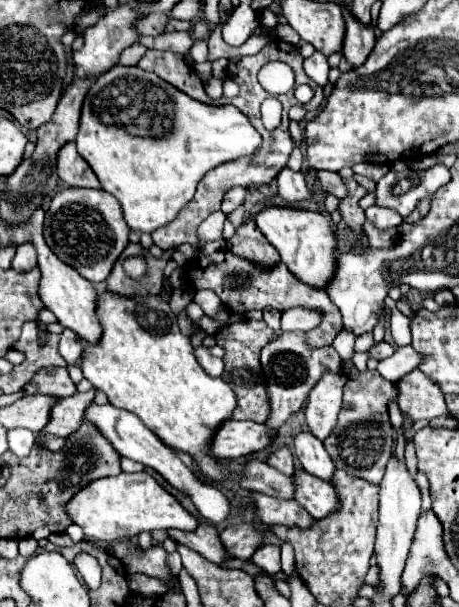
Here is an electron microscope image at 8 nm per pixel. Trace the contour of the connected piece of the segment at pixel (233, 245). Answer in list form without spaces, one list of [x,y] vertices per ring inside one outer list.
[[[246,220],[236,228],[236,234],[226,242],[226,248],[236,256],[262,266],[274,266],[280,260],[274,246],[260,234],[258,226],[252,220]]]

